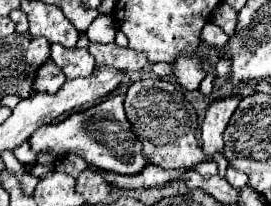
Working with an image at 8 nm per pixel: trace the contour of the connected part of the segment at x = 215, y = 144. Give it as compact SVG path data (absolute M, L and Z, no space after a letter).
M232 94L232 96L212 100L212 104L208 106L206 118L202 122L202 150L206 152L206 156L212 158L214 152L224 150L222 132L230 120L230 116L234 114L240 98L242 98L240 94Z

